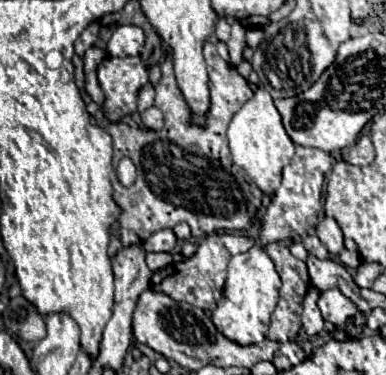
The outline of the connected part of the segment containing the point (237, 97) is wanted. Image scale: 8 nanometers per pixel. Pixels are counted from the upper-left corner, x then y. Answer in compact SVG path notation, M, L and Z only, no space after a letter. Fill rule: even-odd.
M211 42L205 44L203 54L209 68L211 90L207 128L191 124L187 104L175 82L171 58L161 64L163 76L155 86L155 106L165 116L163 128L147 130L127 122L111 122L105 128L113 138L113 166L117 166L123 156L129 156L137 166L137 180L133 186L125 188L117 180L111 180L115 202L119 202L123 210L119 216L119 238L123 246L143 244L153 232L173 228L179 222L189 224L193 238L209 236L221 228L247 230L255 222L263 192L247 182L243 170L233 164L225 134L231 118L253 94L245 78L217 54Z

